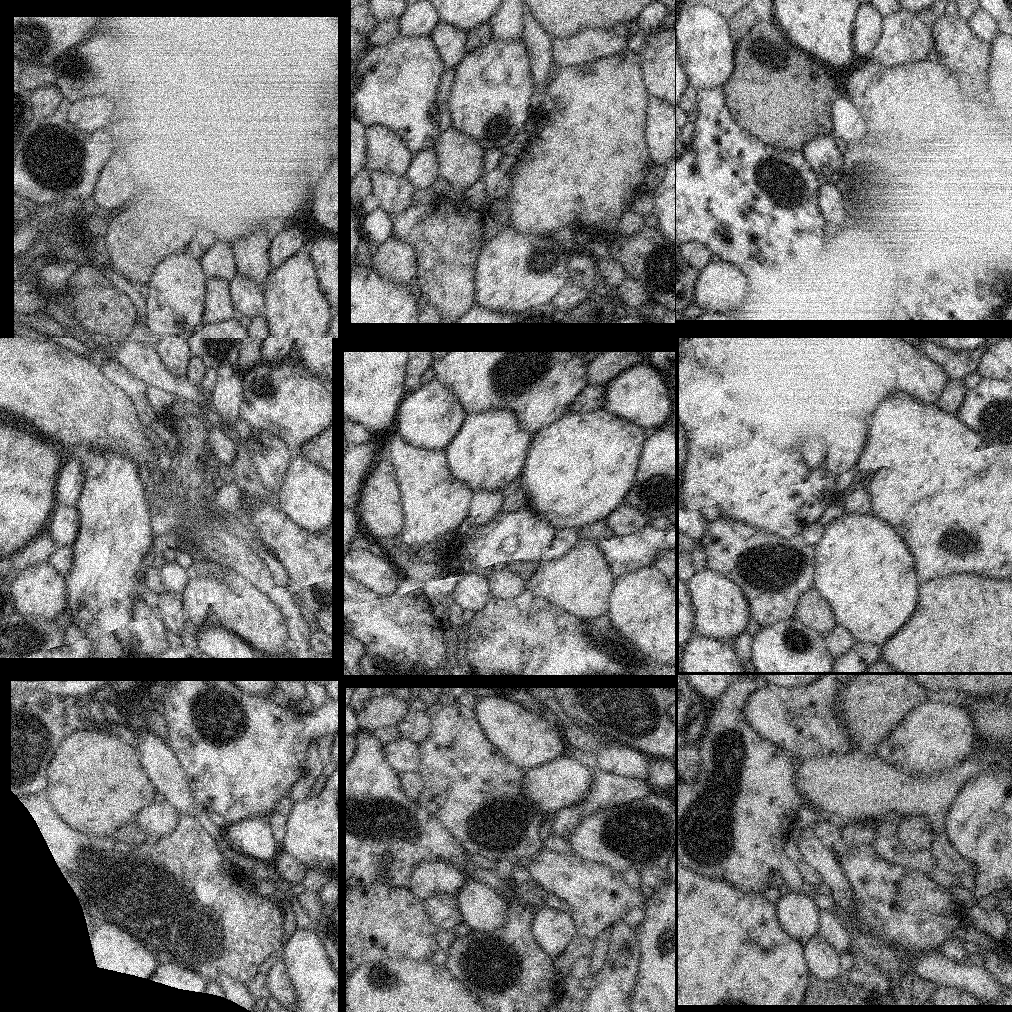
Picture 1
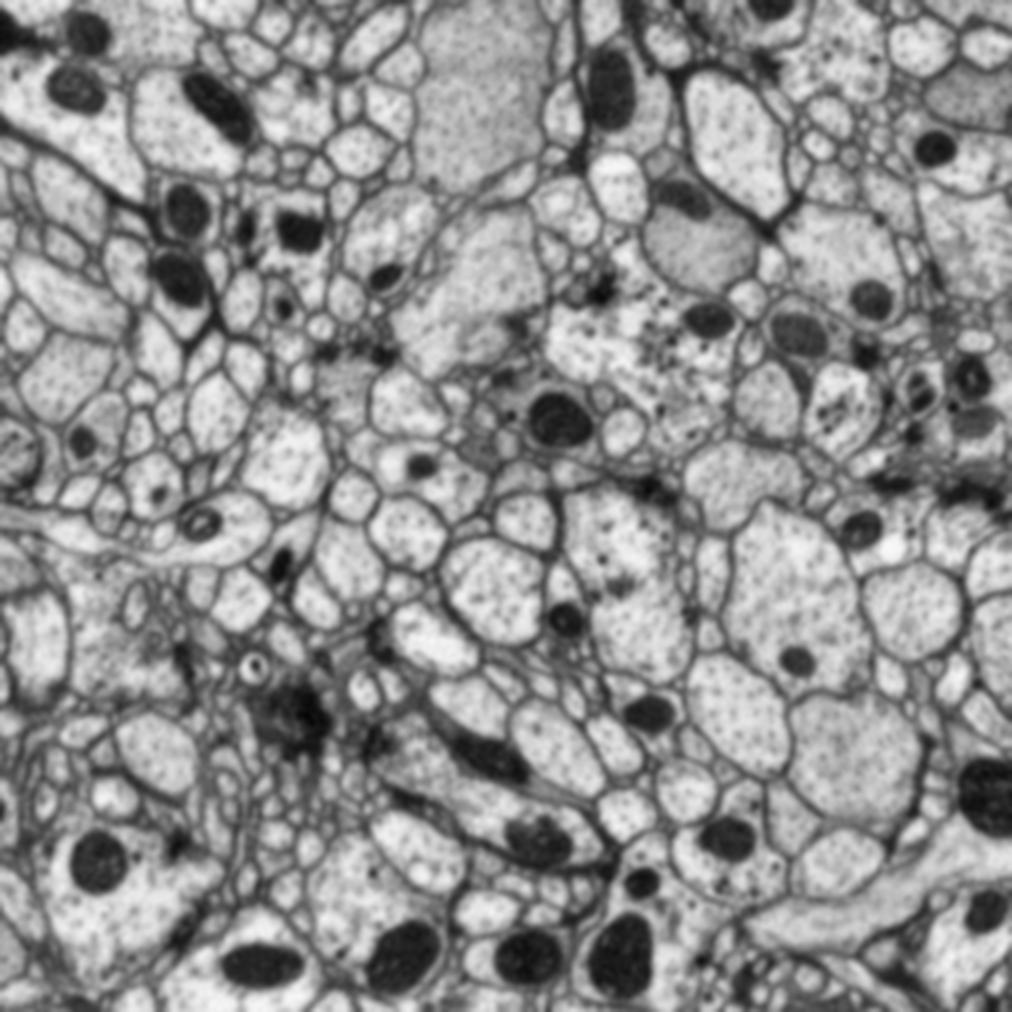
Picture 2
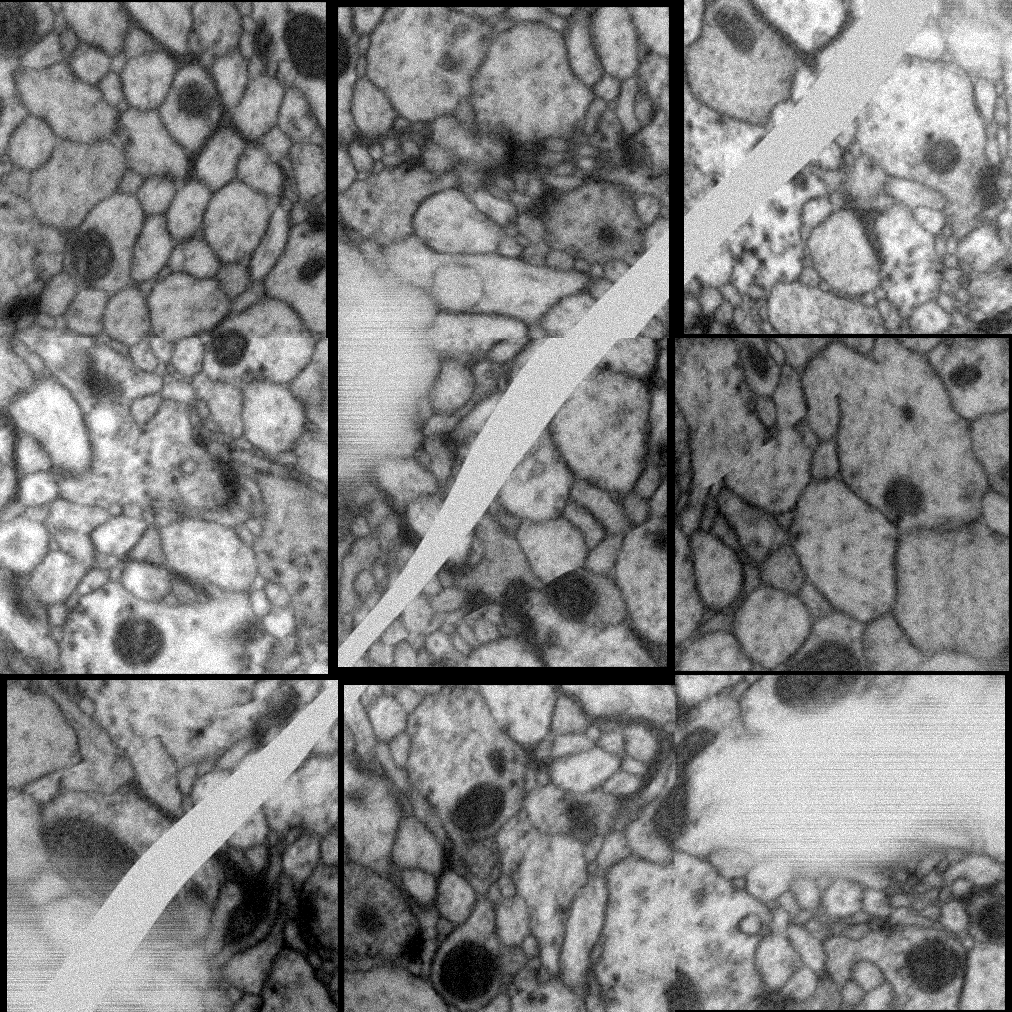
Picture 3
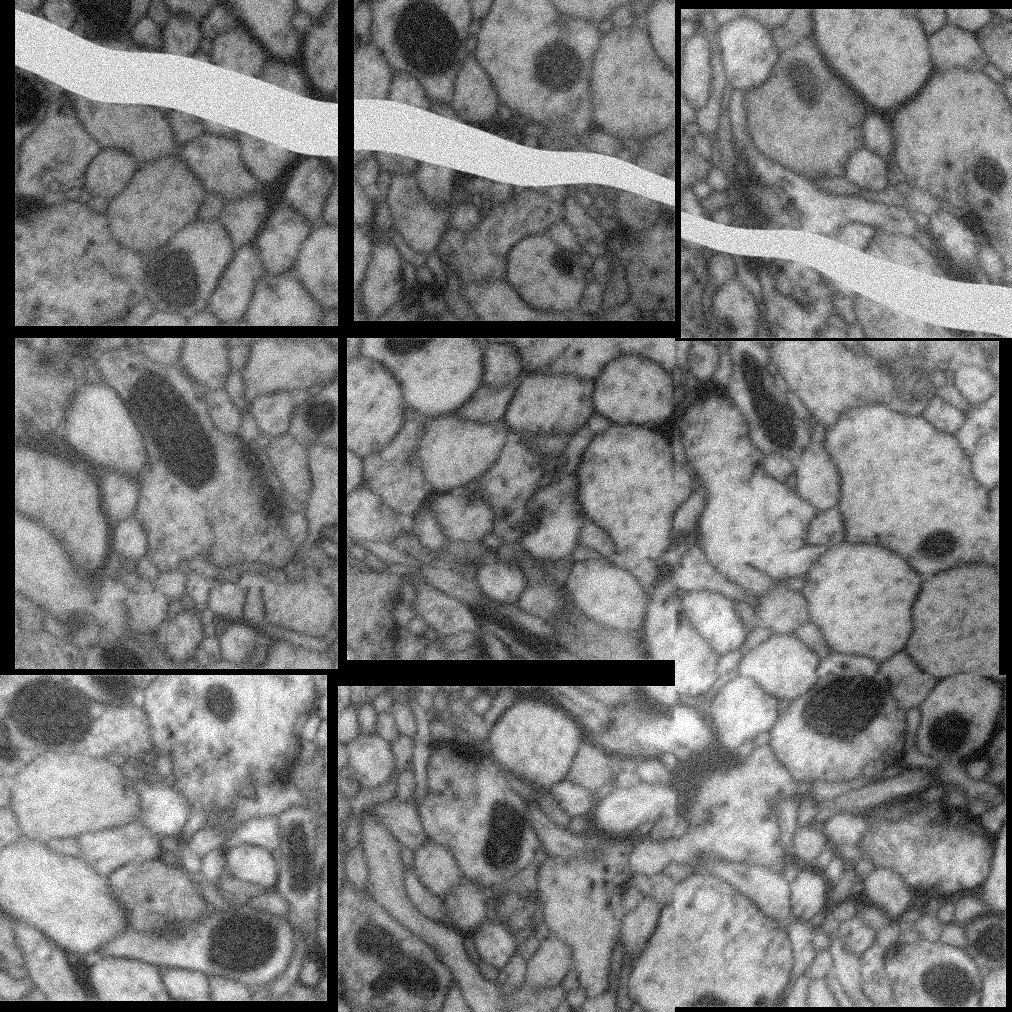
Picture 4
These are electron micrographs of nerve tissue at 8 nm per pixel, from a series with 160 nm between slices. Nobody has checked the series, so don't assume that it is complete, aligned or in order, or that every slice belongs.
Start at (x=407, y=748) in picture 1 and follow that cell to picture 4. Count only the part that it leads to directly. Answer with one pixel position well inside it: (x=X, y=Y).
(x=371, y=757)

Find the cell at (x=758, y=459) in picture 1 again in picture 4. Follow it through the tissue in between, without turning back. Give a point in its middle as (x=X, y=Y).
(x=755, y=523)

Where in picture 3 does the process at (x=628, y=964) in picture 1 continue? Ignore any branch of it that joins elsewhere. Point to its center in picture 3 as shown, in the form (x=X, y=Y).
(x=586, y=919)

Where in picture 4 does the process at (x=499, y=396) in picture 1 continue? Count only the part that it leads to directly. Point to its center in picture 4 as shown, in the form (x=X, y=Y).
(x=564, y=344)

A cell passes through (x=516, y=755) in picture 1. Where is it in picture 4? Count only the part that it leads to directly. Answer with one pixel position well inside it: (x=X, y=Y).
(x=533, y=744)

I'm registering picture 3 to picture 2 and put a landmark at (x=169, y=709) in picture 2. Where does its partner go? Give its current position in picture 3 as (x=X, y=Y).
(x=217, y=530)

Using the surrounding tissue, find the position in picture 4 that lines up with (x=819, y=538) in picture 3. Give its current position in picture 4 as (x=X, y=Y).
(x=836, y=595)

